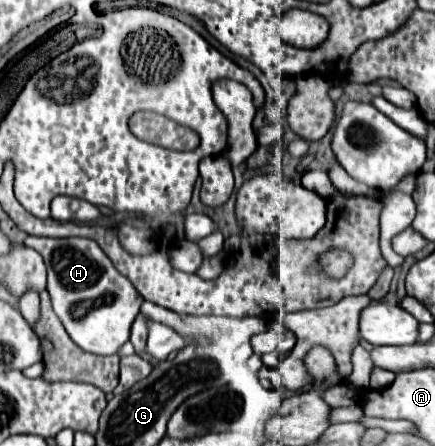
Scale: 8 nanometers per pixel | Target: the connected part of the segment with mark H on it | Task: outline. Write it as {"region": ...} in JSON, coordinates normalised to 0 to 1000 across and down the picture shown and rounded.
{"region":[[[62,531],[53,545],[80,558],[108,594],[108,652],[159,756],[200,791],[269,791],[269,783],[297,765],[297,738],[320,706],[320,684],[329,679],[329,666],[320,666],[301,630],[269,612],[255,581],[209,536]]]}

